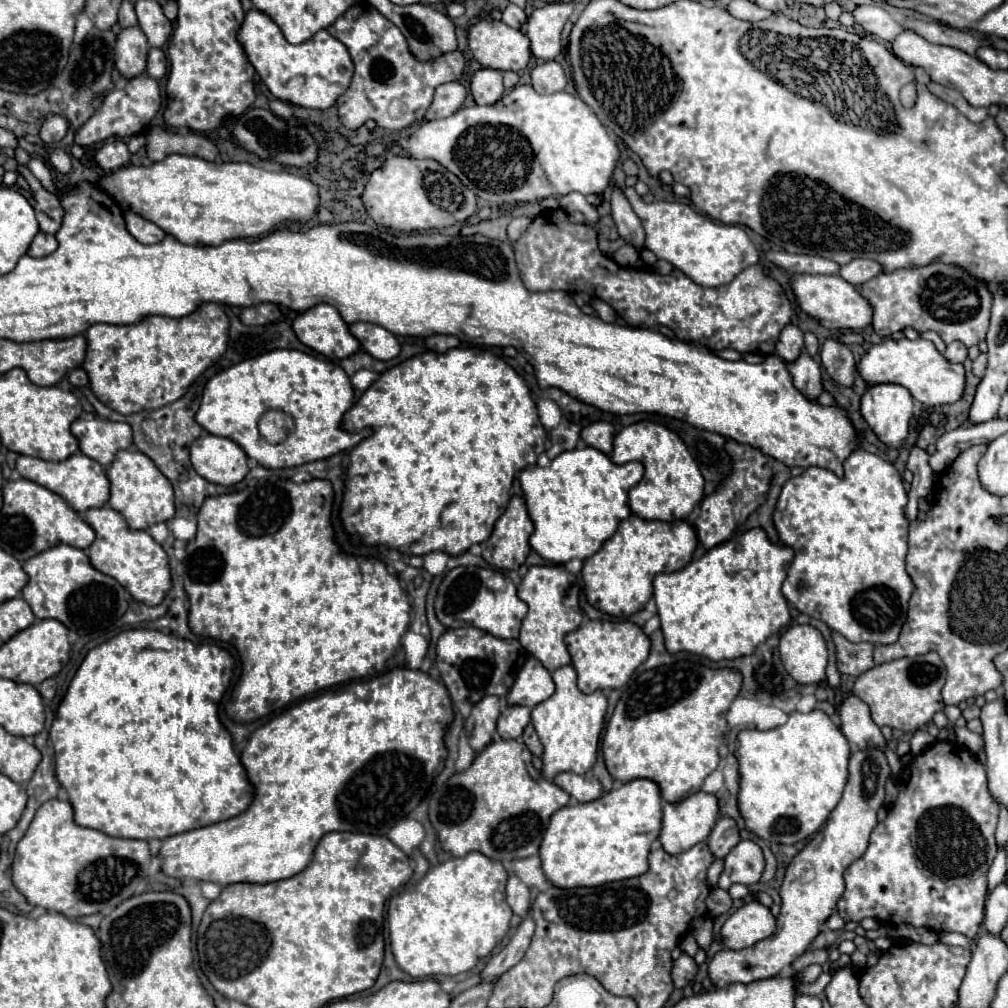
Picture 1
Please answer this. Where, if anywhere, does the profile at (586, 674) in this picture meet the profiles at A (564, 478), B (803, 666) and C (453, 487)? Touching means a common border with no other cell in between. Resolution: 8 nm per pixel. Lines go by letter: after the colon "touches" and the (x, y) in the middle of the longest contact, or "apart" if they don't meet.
A: apart
B: apart
C: apart

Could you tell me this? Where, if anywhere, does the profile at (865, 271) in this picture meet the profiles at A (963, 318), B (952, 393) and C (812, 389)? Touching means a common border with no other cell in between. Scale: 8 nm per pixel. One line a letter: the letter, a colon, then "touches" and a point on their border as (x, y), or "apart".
A: touches (870, 279)
B: apart
C: apart

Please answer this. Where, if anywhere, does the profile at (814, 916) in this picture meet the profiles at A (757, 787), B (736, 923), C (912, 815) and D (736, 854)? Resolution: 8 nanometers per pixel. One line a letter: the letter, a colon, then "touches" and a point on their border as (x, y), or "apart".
A: touches (839, 799)
B: touches (756, 942)
C: touches (852, 863)
D: apart

